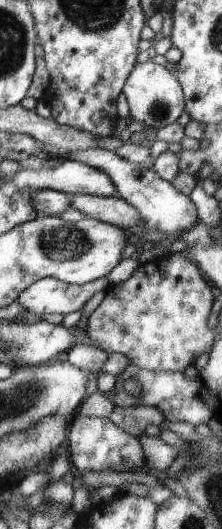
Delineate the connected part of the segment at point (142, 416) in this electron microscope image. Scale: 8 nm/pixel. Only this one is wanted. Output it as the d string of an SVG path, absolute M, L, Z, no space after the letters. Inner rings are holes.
M115 405L113 412L108 416L115 426L122 427L127 433L139 438L141 432L145 432L147 424L161 425L165 420L163 413L151 405L136 405L122 407Z

